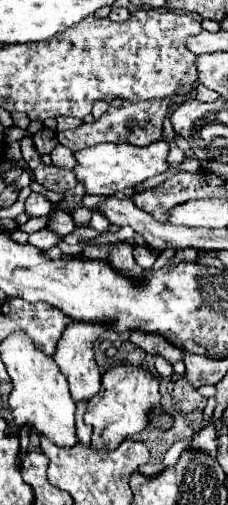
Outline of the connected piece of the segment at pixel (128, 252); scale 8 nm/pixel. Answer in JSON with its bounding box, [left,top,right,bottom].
[83,241,141,277]

